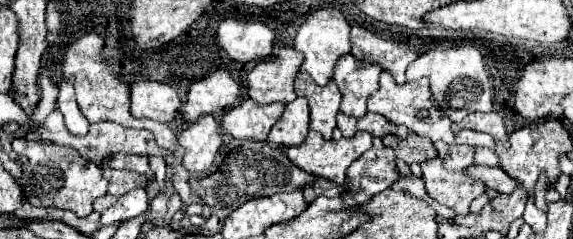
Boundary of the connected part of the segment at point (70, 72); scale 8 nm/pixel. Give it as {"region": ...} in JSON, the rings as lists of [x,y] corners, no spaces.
{"region":[[[89,33],[83,35],[81,39],[77,39],[75,43],[71,43],[67,47],[67,53],[63,57],[61,63],[61,79],[73,79],[73,87],[75,87],[75,99],[77,105],[81,109],[81,113],[91,121],[91,123],[99,123],[99,121],[113,121],[125,127],[133,127],[133,129],[149,129],[153,131],[157,143],[163,149],[175,149],[177,147],[177,137],[175,133],[159,121],[145,121],[145,119],[135,119],[129,113],[129,85],[123,85],[119,81],[117,75],[113,75],[107,69],[105,59],[101,57],[101,49],[103,49],[103,37],[97,33]]]}

